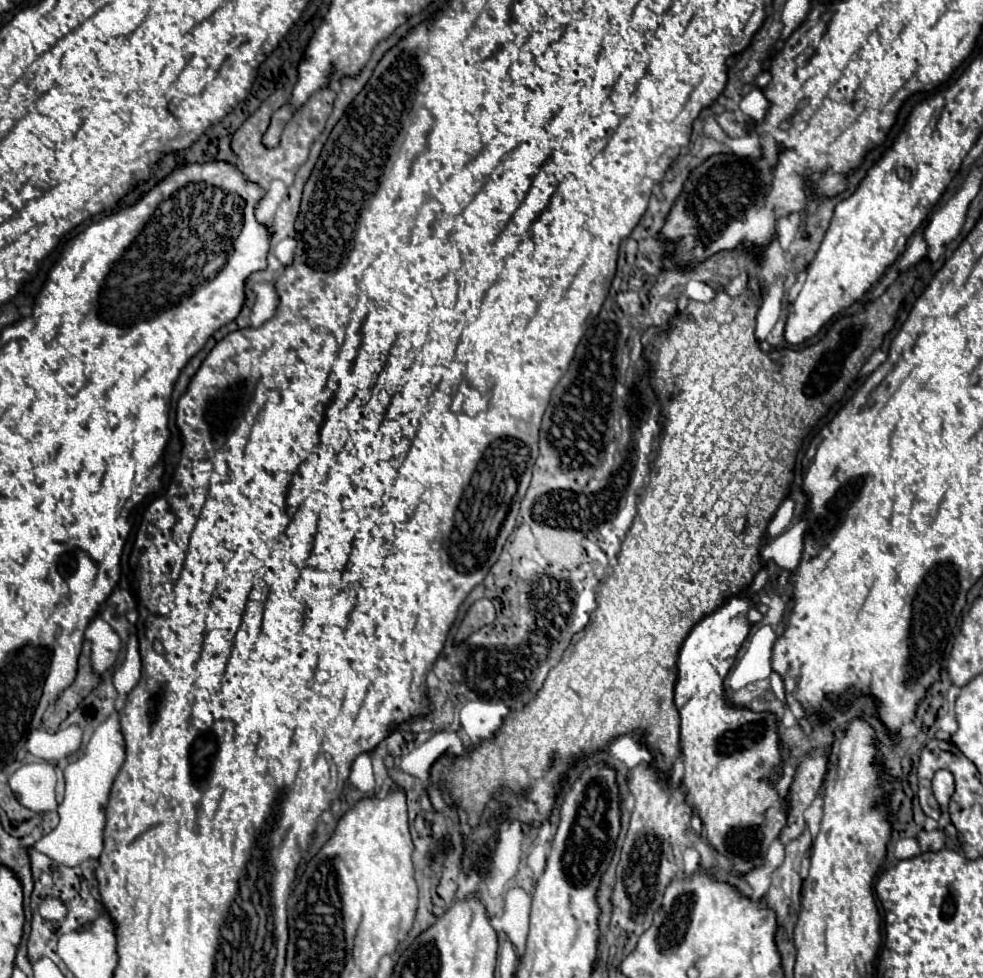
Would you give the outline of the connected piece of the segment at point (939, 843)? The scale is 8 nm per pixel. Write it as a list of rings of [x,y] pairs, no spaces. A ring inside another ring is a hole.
[[[923,830],[917,836],[917,842],[919,842],[921,852],[937,852],[945,846],[945,834],[943,834],[943,830],[931,830],[931,832]]]

